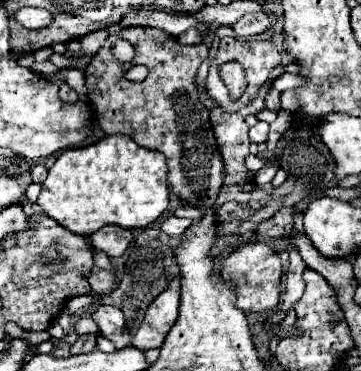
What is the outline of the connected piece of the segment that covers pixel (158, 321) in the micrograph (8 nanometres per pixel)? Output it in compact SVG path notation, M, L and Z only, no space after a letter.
M176 276L168 288L156 296L156 300L148 306L140 328L132 338L132 346L140 350L160 348L178 318L180 308L180 276Z

